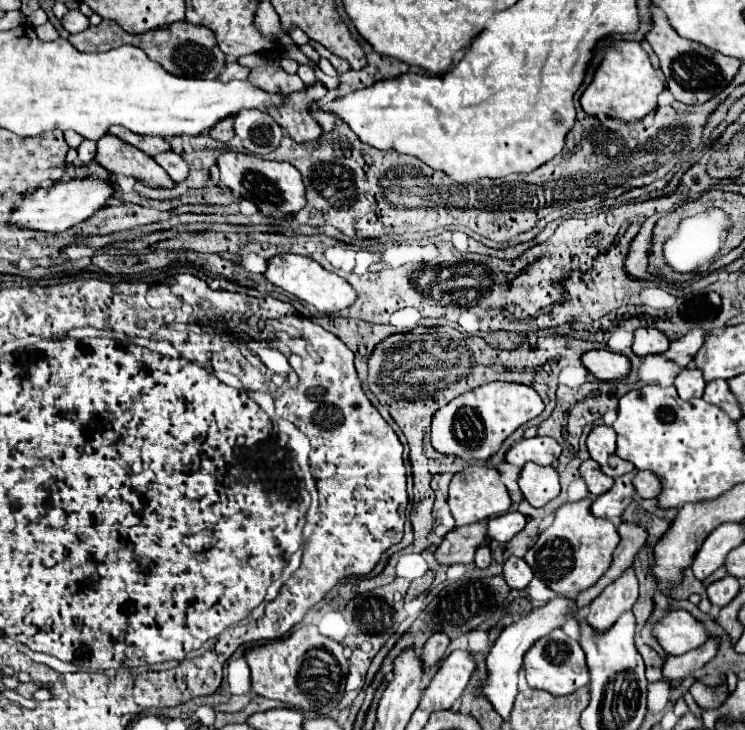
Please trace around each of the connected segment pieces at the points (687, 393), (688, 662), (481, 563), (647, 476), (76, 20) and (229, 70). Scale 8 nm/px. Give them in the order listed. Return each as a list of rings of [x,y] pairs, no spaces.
[[[683,369],[675,377],[675,389],[677,389],[679,397],[685,401],[693,399],[693,397],[701,397],[703,389],[705,389],[703,373],[699,369]]]
[[[711,637],[705,645],[693,649],[693,651],[687,651],[685,655],[669,657],[663,665],[663,677],[667,681],[671,681],[671,685],[675,687],[681,679],[689,677],[693,673],[693,669],[697,669],[697,667],[705,665],[707,661],[711,661],[719,651],[719,643],[721,643],[719,637]]]
[[[483,545],[475,553],[475,565],[479,569],[485,569],[485,567],[489,567],[489,563],[491,563],[491,549],[487,545]]]
[[[639,471],[633,479],[633,485],[641,497],[657,497],[661,493],[661,479],[651,471]]]
[[[73,9],[61,19],[61,23],[69,33],[79,33],[79,31],[85,31],[89,27],[89,17],[83,15],[79,9]]]
[[[227,61],[227,63],[225,63],[225,71],[223,71],[217,79],[219,79],[219,81],[231,81],[231,79],[241,79],[241,81],[245,81],[247,75],[249,75],[249,69],[247,69],[247,67],[243,67],[243,65],[239,65],[239,63]]]

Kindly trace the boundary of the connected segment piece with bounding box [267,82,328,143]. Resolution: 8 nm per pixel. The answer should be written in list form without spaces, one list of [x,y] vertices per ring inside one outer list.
[[[317,82],[313,87],[307,89],[307,93],[289,93],[289,95],[285,95],[285,107],[281,107],[281,111],[267,111],[267,113],[297,143],[313,141],[313,139],[321,137],[323,129],[311,117],[309,103],[320,100],[326,95],[327,91],[327,88],[321,82]]]

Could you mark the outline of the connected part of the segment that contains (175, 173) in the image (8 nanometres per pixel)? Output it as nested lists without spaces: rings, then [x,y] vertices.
[[[165,151],[161,155],[155,155],[155,161],[167,171],[167,175],[177,183],[183,181],[187,175],[187,163],[181,159],[181,155],[173,153],[173,151]]]

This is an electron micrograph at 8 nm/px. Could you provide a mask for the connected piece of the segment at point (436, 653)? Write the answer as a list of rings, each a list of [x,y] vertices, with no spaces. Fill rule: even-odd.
[[[437,631],[429,637],[429,641],[423,647],[423,665],[425,667],[433,667],[435,663],[439,663],[439,659],[443,657],[447,645],[449,645],[449,637],[445,635],[445,631]]]

